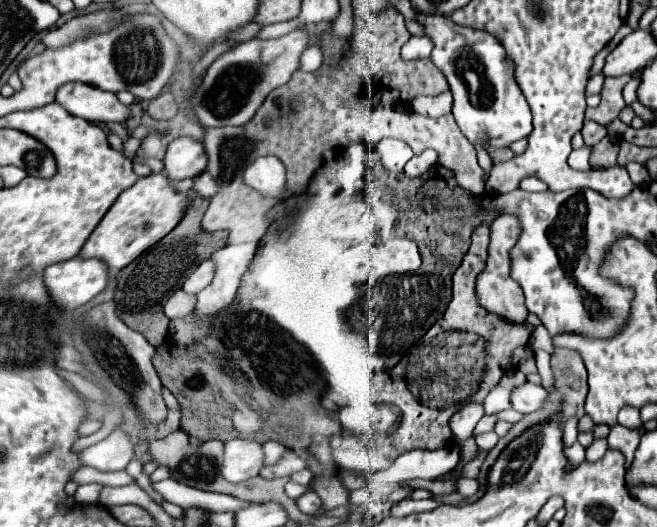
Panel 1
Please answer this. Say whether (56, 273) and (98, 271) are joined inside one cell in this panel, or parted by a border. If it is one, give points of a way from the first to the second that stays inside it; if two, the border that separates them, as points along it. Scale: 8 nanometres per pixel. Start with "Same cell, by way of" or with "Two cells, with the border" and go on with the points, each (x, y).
Same cell, by way of (49, 277), (62, 282), (88, 272)

